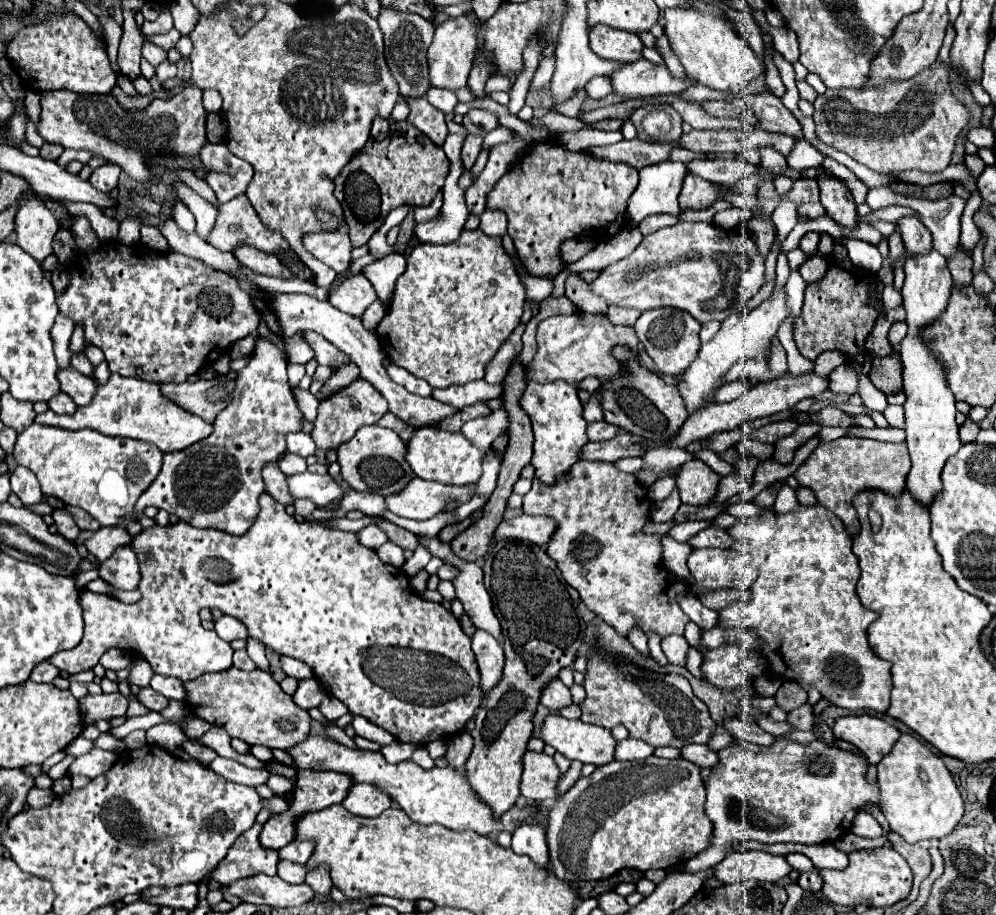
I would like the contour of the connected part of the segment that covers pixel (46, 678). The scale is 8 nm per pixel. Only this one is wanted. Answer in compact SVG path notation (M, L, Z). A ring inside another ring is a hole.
M46 660L46 662L40 662L40 664L32 670L30 680L34 680L34 682L52 682L58 674L60 674L60 670Z

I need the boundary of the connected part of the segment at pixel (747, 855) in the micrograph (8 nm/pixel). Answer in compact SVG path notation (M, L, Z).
M732 852L720 864L714 866L714 876L724 884L744 882L744 880L762 880L778 882L788 876L792 866L786 862L786 856L776 856L770 852Z

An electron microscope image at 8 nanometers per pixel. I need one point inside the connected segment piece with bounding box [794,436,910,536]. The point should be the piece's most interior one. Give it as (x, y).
(850, 465)

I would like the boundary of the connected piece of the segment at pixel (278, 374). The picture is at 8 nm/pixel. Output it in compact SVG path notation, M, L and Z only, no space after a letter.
M258 338L248 366L236 376L236 390L234 390L232 404L226 410L222 410L214 420L214 432L202 442L196 442L184 450L164 454L162 472L152 482L152 486L140 496L140 500L136 502L136 510L144 510L146 506L156 506L196 528L224 530L232 536L246 534L260 512L258 498L266 490L262 480L262 468L268 462L276 462L280 454L286 452L286 434L300 432L302 420L304 416L288 384L286 360L282 352L268 340Z

